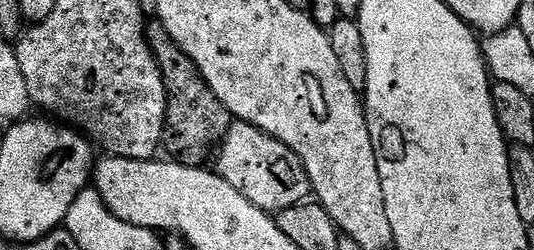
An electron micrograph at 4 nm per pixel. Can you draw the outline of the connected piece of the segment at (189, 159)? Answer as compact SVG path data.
M156 19L146 22L146 42L162 72L166 88L166 130L162 133L162 145L169 156L182 165L205 166L206 156L213 154L230 130L231 115L228 107L216 99L206 80L200 75L196 63L184 55L184 51L164 31Z

